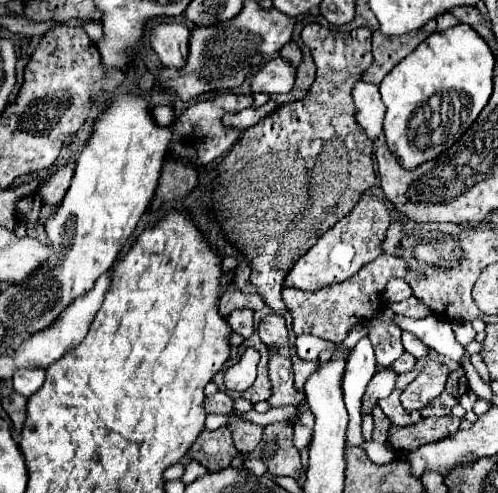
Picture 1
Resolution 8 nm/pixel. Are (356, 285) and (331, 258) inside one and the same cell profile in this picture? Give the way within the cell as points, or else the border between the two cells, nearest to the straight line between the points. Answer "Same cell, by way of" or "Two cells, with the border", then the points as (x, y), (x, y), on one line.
Two cells, with the border (283, 287), (317, 292), (333, 283), (341, 283), (348, 280), (355, 274), (358, 274), (372, 260), (385, 254)

